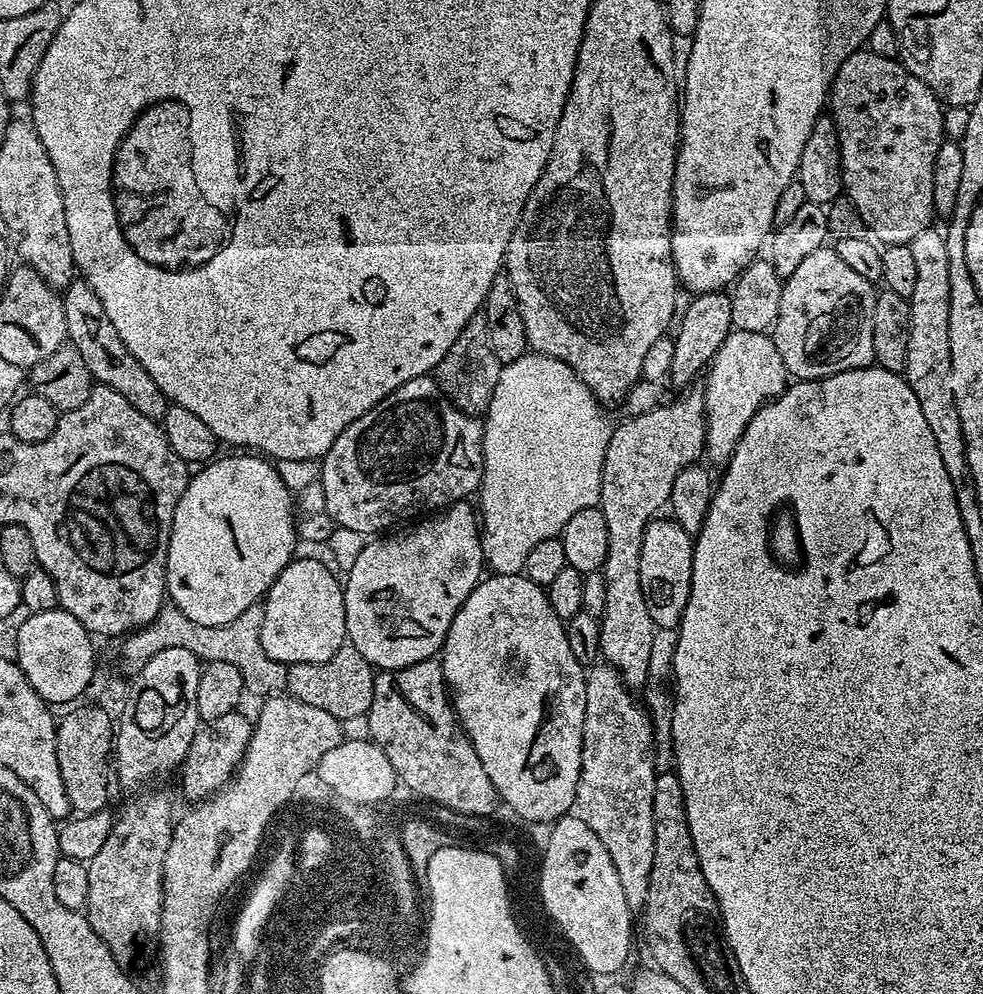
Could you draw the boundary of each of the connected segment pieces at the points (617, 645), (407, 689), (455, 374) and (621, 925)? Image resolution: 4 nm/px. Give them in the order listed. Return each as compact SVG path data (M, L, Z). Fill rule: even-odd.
M689 387L680 400L665 403L649 412L629 415L613 427L610 442L606 446L606 458L602 462L602 482L600 502L602 518L606 518L606 531L610 533L610 546L606 550L606 562L602 569L606 584L606 604L600 622L600 654L612 667L617 668L621 678L633 690L640 690L647 682L650 650L653 649L657 626L646 610L646 598L642 594L642 578L638 578L638 562L642 558L642 538L646 526L657 515L661 507L667 505L674 478L682 474L684 468L697 463L705 455L706 418L704 417L704 393L699 387Z
M436 658L423 660L414 662L414 666L377 671L375 677L374 698L366 717L367 735L373 744L384 751L386 758L390 758L397 781L413 797L433 800L449 808L452 814L495 817L496 804L501 803L500 795L486 774L486 766L482 766L482 758L478 758L478 750L474 750L470 738L456 719L456 710L452 707L448 686L444 683L443 663Z
M478 314L470 318L466 326L462 326L462 334L454 338L454 346L450 346L450 350L446 350L446 358L438 362L434 379L455 408L461 408L469 414L483 414L490 406L494 386L498 386L501 367L499 358L492 353L486 318L483 314Z
M575 814L561 816L551 825L552 833L548 836L548 845L544 848L544 858L539 865L542 876L542 899L548 900L551 916L564 924L564 932L572 936L574 946L580 948L584 960L588 960L588 971L597 977L608 976L616 972L628 960L628 951L632 948L632 920L634 913L626 906L626 898L622 891L622 882L618 878L618 870L614 870L614 862L610 858L610 850L602 846L598 834L582 822Z

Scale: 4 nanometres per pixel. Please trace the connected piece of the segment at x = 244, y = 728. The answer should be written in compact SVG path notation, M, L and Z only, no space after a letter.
M237 710L230 714L222 714L222 718L207 721L196 733L182 765L184 792L192 802L203 802L208 797L215 796L220 789L226 787L244 761L252 737L253 721L247 720L242 713L243 711Z

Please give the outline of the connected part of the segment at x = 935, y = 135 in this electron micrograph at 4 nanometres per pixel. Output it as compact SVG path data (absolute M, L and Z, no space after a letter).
M861 50L850 54L850 58L838 66L830 93L830 119L836 124L836 137L840 143L844 192L858 210L865 229L881 245L909 245L933 223L934 158L938 158L938 150L946 139L943 111L940 99L923 80L914 78L899 59L882 58Z

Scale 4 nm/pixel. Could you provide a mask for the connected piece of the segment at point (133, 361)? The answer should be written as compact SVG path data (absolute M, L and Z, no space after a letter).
M76 278L63 289L62 295L68 340L76 347L78 354L82 354L82 359L86 361L86 370L90 370L93 381L118 390L118 394L122 394L122 398L126 398L126 402L130 402L134 410L146 414L146 418L163 421L170 401L166 394L162 394L162 390L158 390L158 382L154 382L154 378L146 374L142 362L138 362L138 358L134 358L134 354L126 350L126 342L118 338L118 330L114 330L114 322L110 322L102 302L98 302L98 294L90 290L83 278Z

